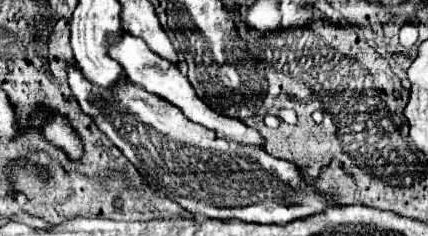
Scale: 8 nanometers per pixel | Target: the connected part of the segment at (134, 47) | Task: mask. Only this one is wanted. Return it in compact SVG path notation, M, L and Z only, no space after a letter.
M126 34L120 42L116 42L114 46L110 46L108 54L110 54L116 62L122 64L126 76L128 76L134 84L140 84L144 90L148 90L148 92L152 92L152 94L156 94L156 96L168 100L170 104L178 106L178 108L186 114L188 120L192 120L192 122L196 122L196 124L202 124L202 126L206 126L206 128L212 128L218 136L224 136L224 140L232 140L232 142L240 142L240 144L252 144L252 146L264 146L266 140L260 136L258 130L246 126L242 120L234 120L234 118L228 118L228 116L220 116L218 112L214 112L212 108L208 108L208 104L204 104L204 102L196 96L196 92L194 92L192 84L188 82L186 74L182 74L182 70L178 70L178 68L176 68L174 64L170 64L168 60L160 58L158 54L154 54L154 52L144 44L144 40L138 40L138 38L134 38L134 36Z

